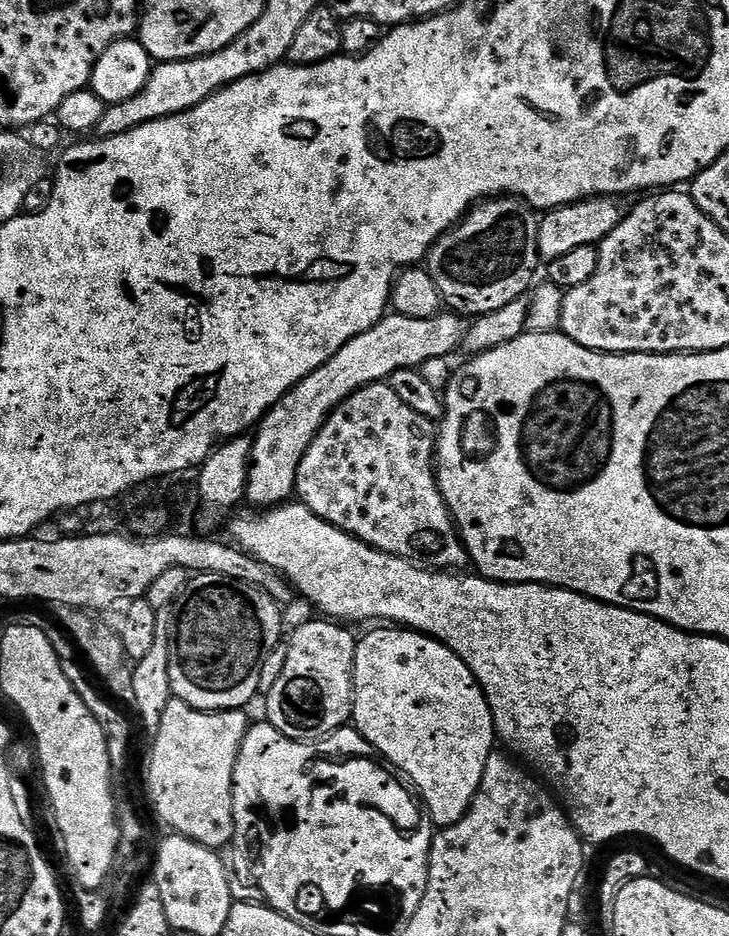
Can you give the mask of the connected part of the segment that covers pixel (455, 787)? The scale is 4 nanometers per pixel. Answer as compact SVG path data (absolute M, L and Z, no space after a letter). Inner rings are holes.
M376 626L373 632L362 635L356 642L356 661L352 671L352 718L351 723L357 732L361 732L366 738L384 756L385 761L393 769L405 772L409 776L411 787L418 793L419 799L425 808L428 809L428 817L431 818L433 825L437 829L448 828L456 824L468 812L468 807L472 804L476 793L480 791L482 774L486 770L486 762L492 756L494 745L498 737L496 727L492 721L492 711L488 705L488 699L485 698L484 692L480 689L480 684L476 681L476 675L468 669L466 662L457 652L452 652L446 644L434 640L430 636L425 636L423 632L413 632L405 630L400 626Z

